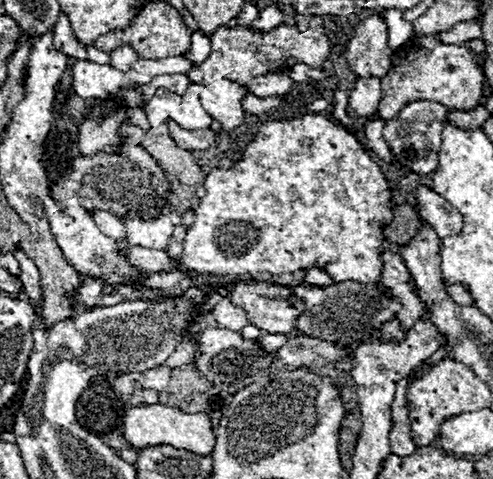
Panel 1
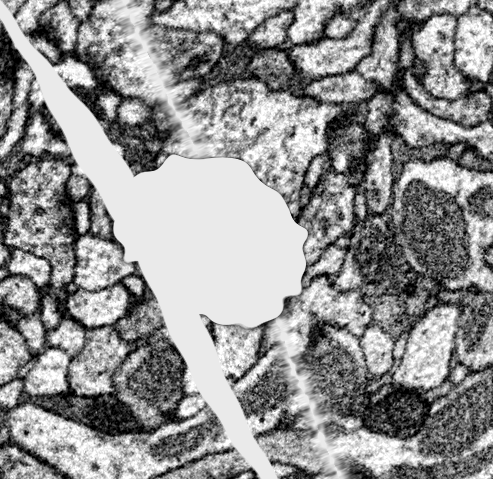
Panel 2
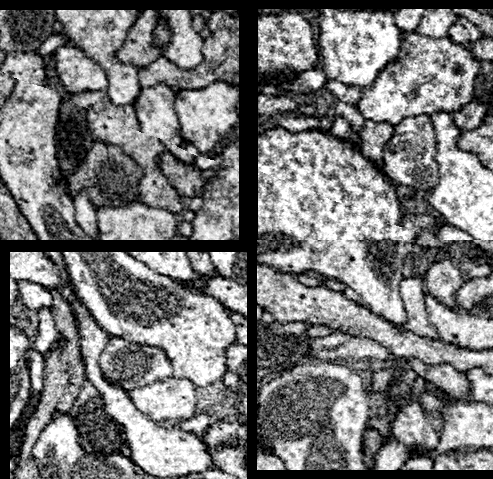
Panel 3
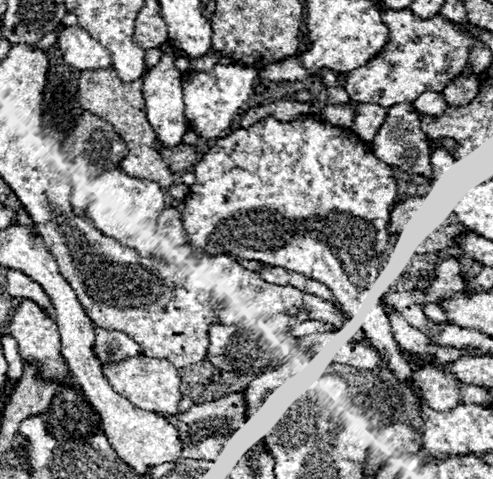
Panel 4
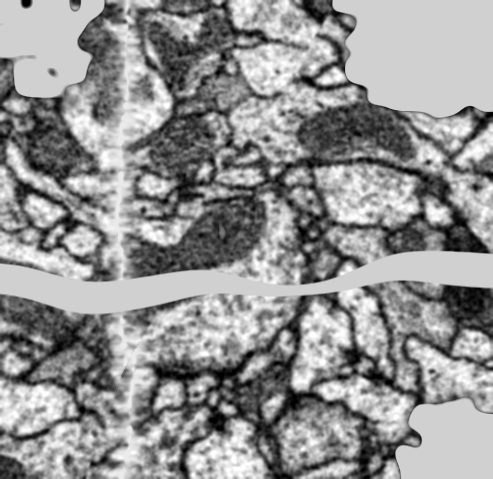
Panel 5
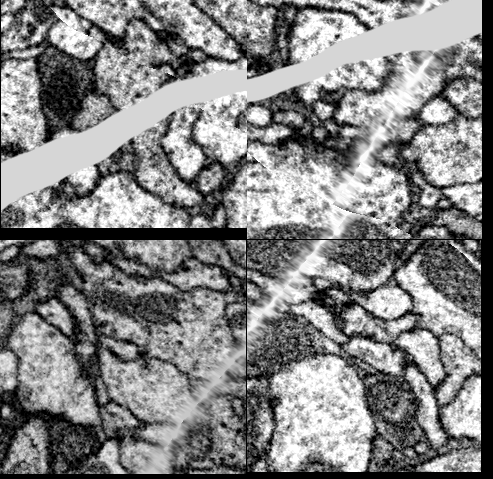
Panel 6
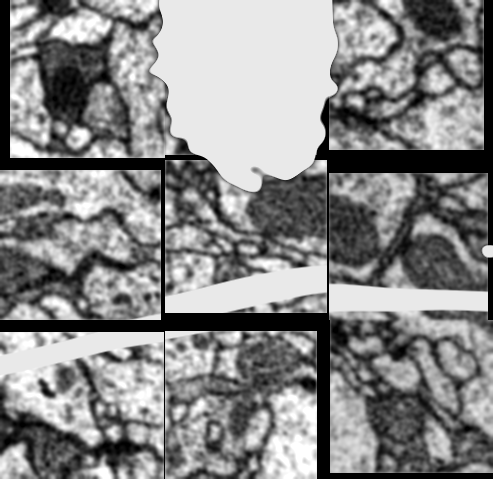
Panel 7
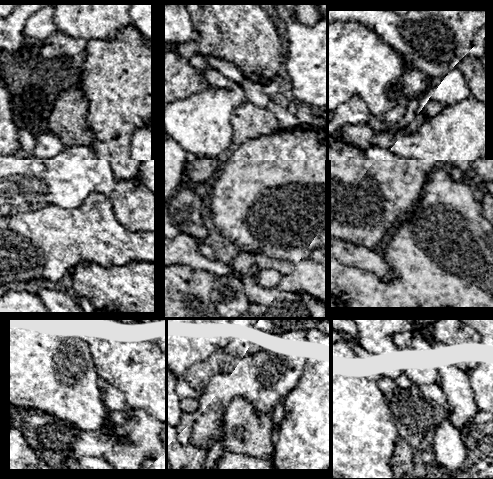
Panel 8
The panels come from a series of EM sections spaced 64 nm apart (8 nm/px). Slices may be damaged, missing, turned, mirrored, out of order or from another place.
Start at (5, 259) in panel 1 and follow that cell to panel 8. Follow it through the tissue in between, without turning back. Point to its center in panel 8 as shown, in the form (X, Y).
(145, 374)

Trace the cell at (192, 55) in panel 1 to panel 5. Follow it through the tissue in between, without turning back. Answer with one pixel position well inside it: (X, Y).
(395, 415)

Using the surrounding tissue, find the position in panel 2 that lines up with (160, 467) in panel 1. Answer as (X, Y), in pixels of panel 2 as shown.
(469, 355)

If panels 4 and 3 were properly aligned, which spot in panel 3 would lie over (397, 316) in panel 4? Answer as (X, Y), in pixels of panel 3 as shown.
(417, 309)

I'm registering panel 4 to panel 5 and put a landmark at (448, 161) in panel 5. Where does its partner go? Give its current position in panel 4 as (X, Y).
(41, 216)

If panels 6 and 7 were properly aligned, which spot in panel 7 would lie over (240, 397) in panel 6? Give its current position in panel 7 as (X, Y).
(214, 415)

